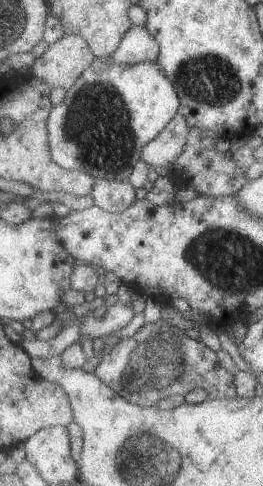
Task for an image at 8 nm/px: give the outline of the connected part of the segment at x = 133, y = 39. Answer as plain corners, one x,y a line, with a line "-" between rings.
135,26
127,34
119,51
112,55
112,59
120,65
132,66
146,63
146,61
159,61
160,55
159,40
148,31
148,27

